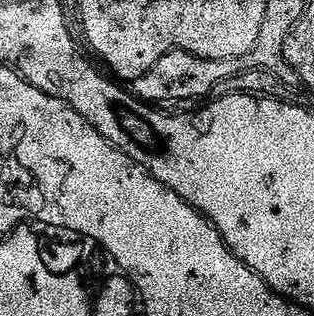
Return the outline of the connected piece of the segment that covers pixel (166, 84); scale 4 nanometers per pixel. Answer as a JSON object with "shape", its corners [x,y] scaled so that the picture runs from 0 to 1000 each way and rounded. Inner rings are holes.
{"shape":[[[541,161],[506,187],[471,231],[424,259],[420,288],[436,307],[439,339],[471,345],[490,364],[516,364],[535,377],[561,377],[561,370],[586,377],[599,364],[602,370],[637,364],[659,351],[653,326],[640,320],[662,301],[656,275],[675,275],[694,263],[688,218],[694,218],[694,199],[682,190],[650,190],[586,161]],[[611,313],[637,323],[592,332],[589,320]]]}

